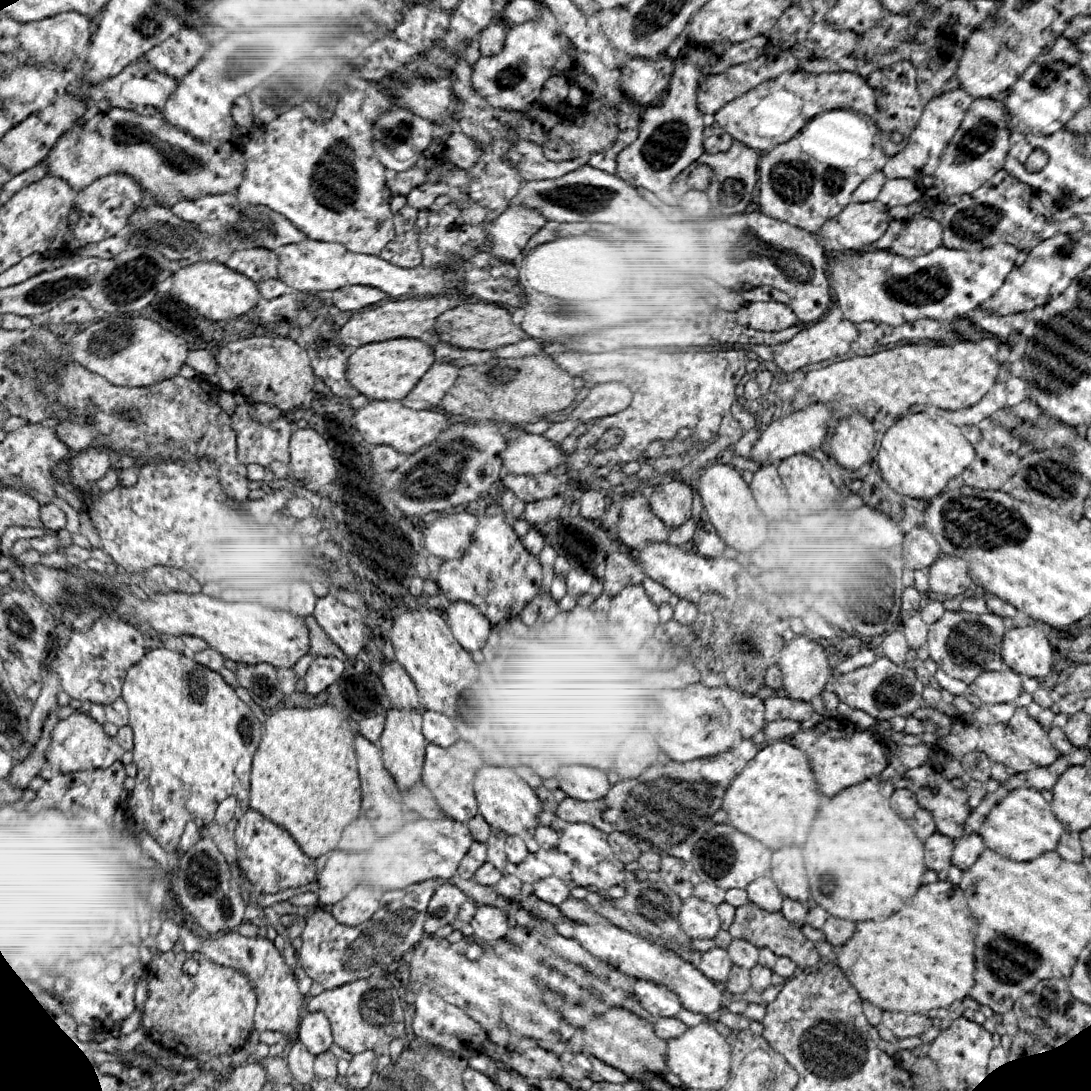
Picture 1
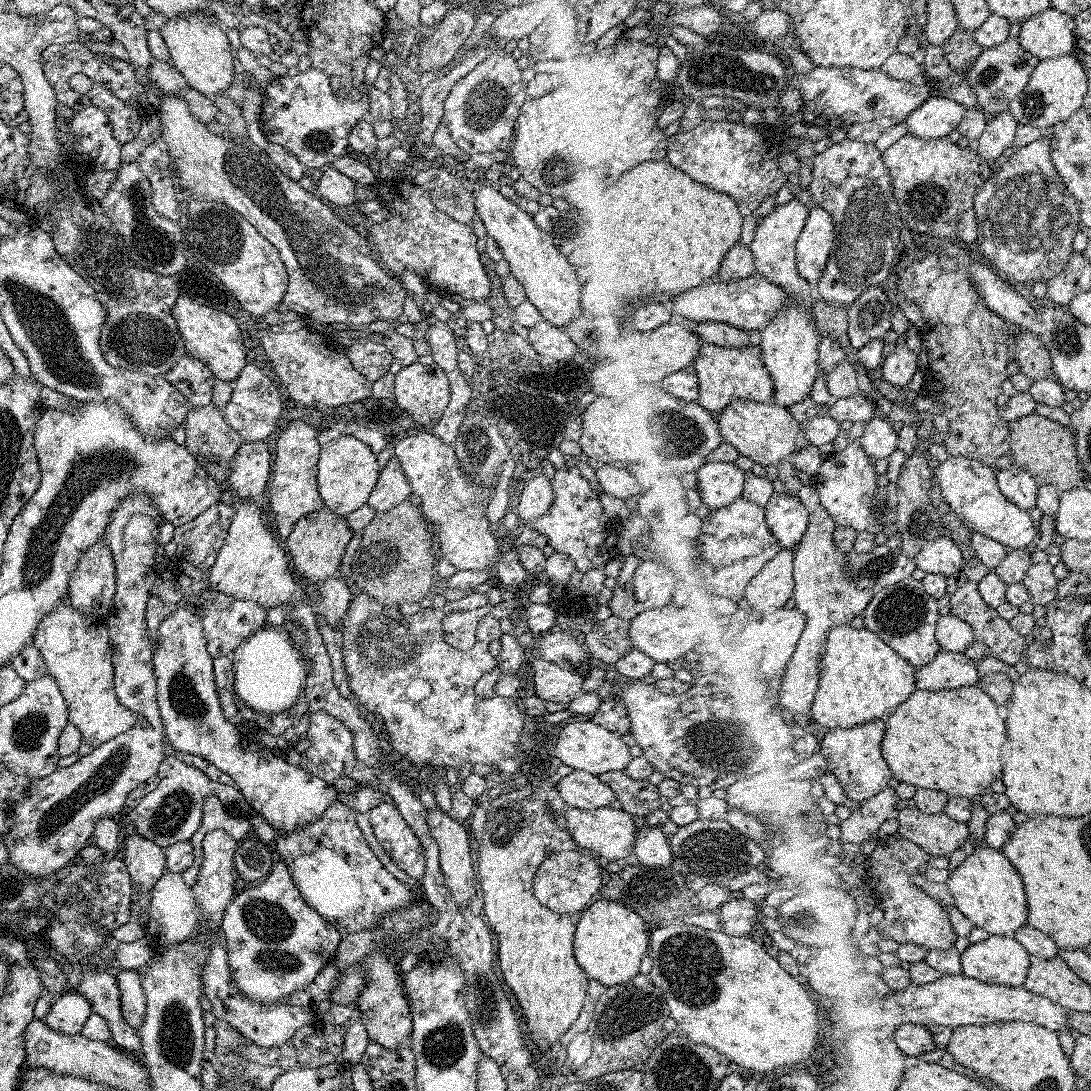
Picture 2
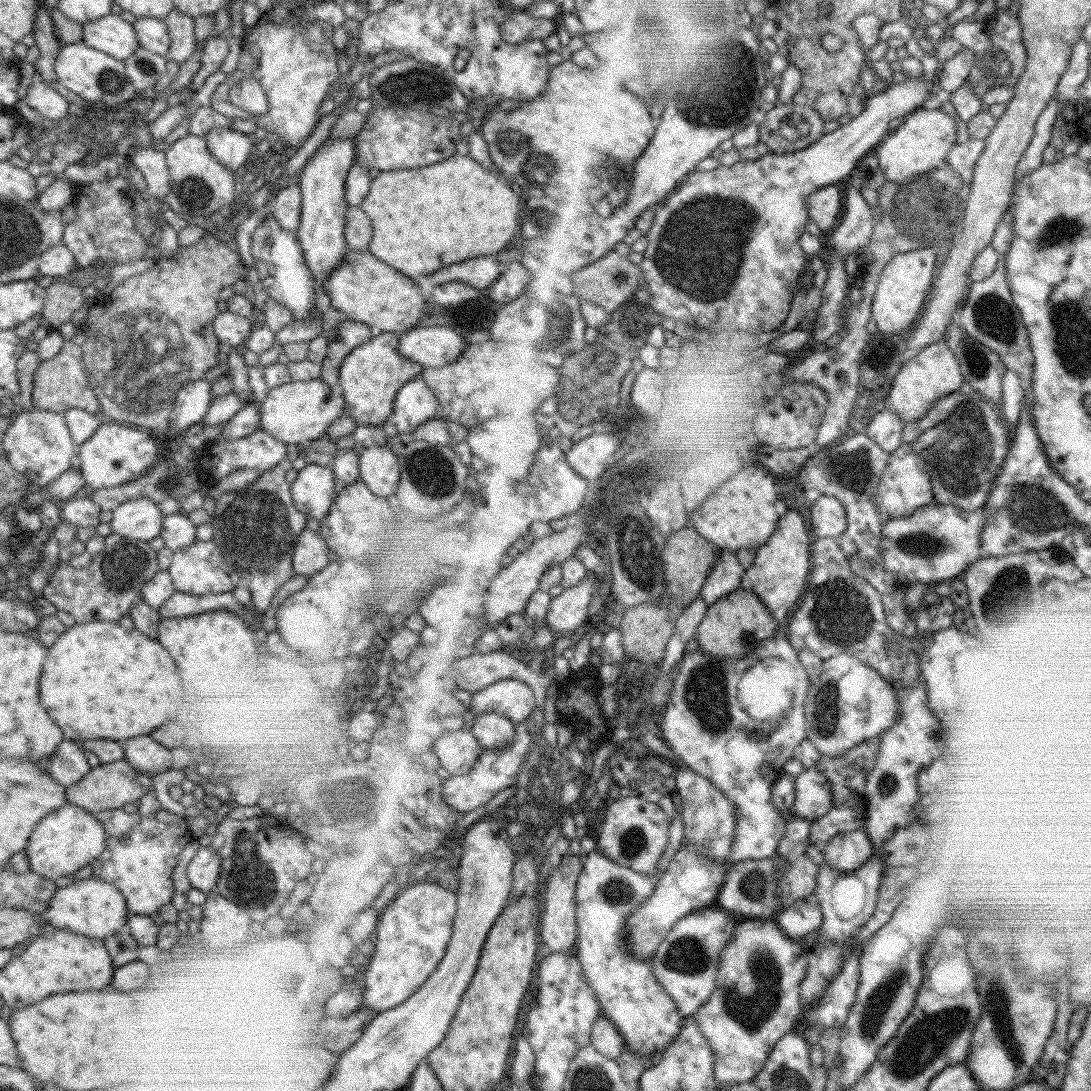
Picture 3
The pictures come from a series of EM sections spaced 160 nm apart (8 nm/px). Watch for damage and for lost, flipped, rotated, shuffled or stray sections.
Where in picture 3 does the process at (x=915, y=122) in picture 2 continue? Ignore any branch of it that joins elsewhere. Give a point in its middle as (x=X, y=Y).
(x=231, y=149)

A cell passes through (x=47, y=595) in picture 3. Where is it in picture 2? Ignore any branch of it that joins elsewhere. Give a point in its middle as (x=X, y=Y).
(x=967, y=604)

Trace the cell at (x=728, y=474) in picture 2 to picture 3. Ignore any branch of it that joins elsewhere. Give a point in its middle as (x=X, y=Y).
(x=378, y=469)

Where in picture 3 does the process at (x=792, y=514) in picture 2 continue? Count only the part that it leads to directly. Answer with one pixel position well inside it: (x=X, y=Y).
(x=311, y=493)

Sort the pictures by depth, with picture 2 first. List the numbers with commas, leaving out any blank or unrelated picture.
2, 1, 3

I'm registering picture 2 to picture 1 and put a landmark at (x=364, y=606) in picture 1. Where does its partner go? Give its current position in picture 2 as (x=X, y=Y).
(x=560, y=379)

